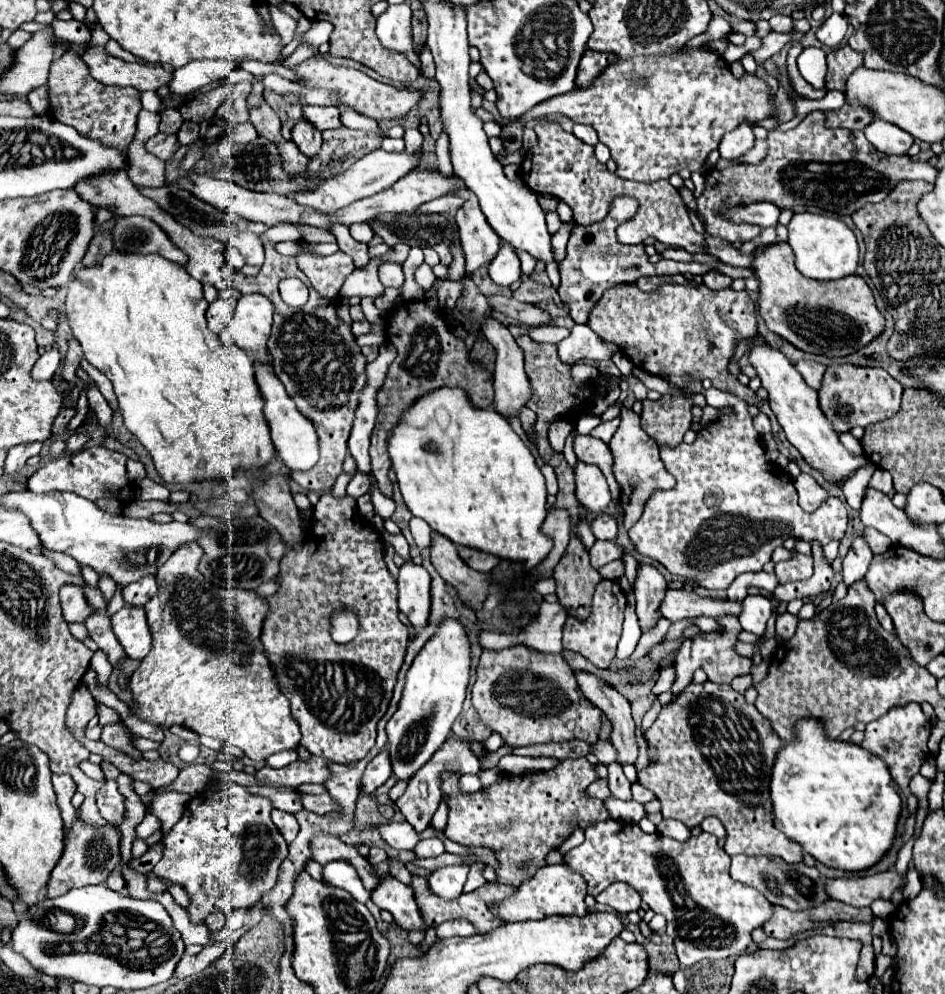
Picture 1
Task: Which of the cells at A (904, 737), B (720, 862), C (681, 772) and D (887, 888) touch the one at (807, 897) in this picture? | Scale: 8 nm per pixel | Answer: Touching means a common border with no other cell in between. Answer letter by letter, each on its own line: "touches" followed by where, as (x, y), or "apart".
A: apart
B: touches (747, 885)
C: touches (767, 857)
D: touches (826, 889)

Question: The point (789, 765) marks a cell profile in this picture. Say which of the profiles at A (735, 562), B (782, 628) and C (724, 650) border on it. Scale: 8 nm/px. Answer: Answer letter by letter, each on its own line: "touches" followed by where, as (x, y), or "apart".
A: apart
B: apart
C: apart

